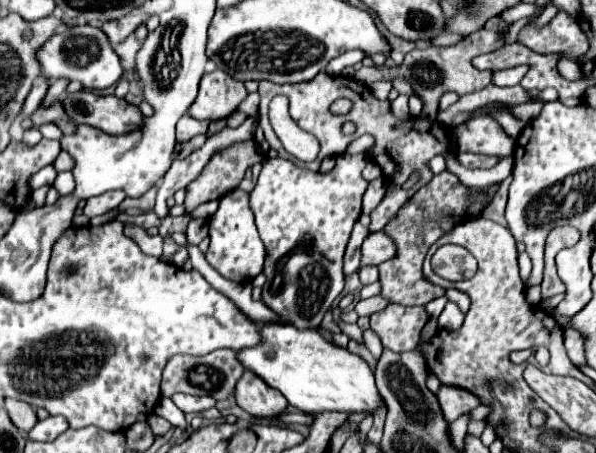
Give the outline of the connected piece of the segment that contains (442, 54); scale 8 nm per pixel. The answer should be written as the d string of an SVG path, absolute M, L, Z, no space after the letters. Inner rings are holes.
M481 29L481 31L475 31L473 35L467 35L463 41L459 41L457 45L451 45L451 47L413 49L411 53L405 55L403 65L399 65L397 69L387 69L385 65L379 67L379 69L377 67L361 67L355 73L355 79L361 81L363 85L371 85L373 81L379 81L379 79L393 81L395 77L405 77L413 85L413 89L417 91L421 101L423 101L421 117L433 121L437 117L437 107L439 107L441 93L455 91L455 93L463 95L463 93L473 93L473 91L485 89L491 83L491 71L479 71L479 69L475 69L471 65L471 61L473 61L473 57L481 55L481 53L491 53L501 45L503 45L503 35L501 33Z

